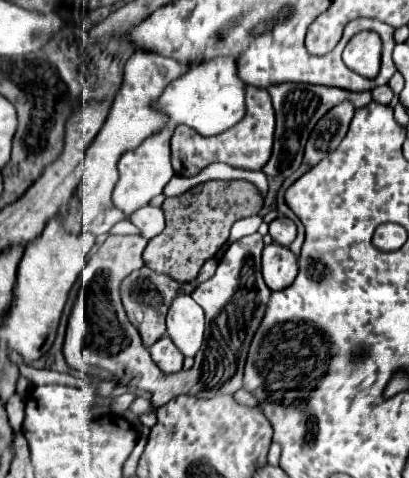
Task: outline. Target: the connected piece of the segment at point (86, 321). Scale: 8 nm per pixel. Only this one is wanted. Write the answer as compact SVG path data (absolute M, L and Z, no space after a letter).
M259 233L241 237L239 241L235 241L225 255L219 261L219 267L215 271L215 275L201 283L197 287L197 291L193 291L193 299L201 305L201 309L205 311L205 341L195 357L195 365L189 371L177 371L173 375L165 375L157 369L157 365L151 361L149 351L143 347L139 331L129 323L129 319L125 317L121 299L119 299L119 283L135 269L143 267L143 259L141 253L145 249L147 241L141 239L139 235L109 235L107 241L99 247L97 257L89 259L85 269L83 269L83 291L81 297L77 301L77 307L71 315L69 327L67 327L67 337L65 337L65 345L63 345L63 355L65 361L75 367L75 370L87 374L88 370L99 368L107 369L115 379L119 379L123 385L129 387L139 387L145 389L153 395L153 407L161 407L167 401L171 401L177 395L199 395L201 399L209 399L215 395L233 395L235 391L239 391L239 387L243 385L243 369L245 369L245 359L247 359L247 351L253 339L253 333L257 331L257 327L261 325L265 311L267 311L267 303L271 297L271 289L265 285L263 277L261 277L261 249L263 249L263 237Z

